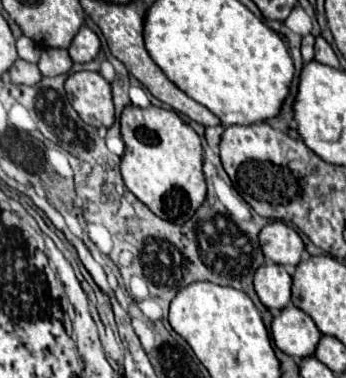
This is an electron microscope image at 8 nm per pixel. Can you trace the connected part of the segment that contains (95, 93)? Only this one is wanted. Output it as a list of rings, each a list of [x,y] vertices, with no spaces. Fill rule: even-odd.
[[[95,71],[73,73],[65,81],[67,97],[79,117],[93,127],[111,127],[115,123],[115,105],[111,85]]]

